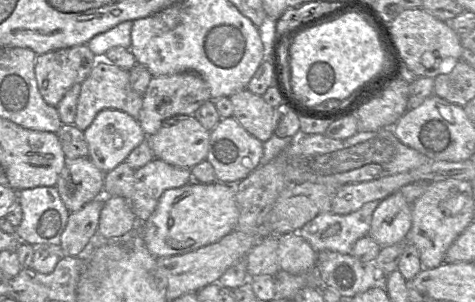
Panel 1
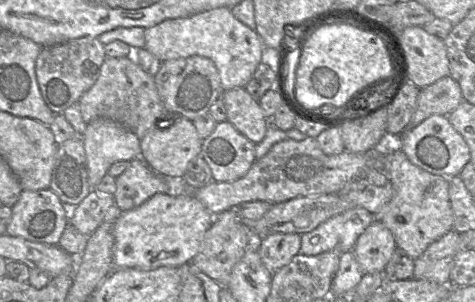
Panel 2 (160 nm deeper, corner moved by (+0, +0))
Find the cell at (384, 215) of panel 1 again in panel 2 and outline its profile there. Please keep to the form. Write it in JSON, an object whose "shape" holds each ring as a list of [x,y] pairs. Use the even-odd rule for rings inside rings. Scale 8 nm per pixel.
{"shape":[[[376,219],[358,237],[352,249],[363,275],[383,273],[396,250],[397,246],[392,232]]]}

